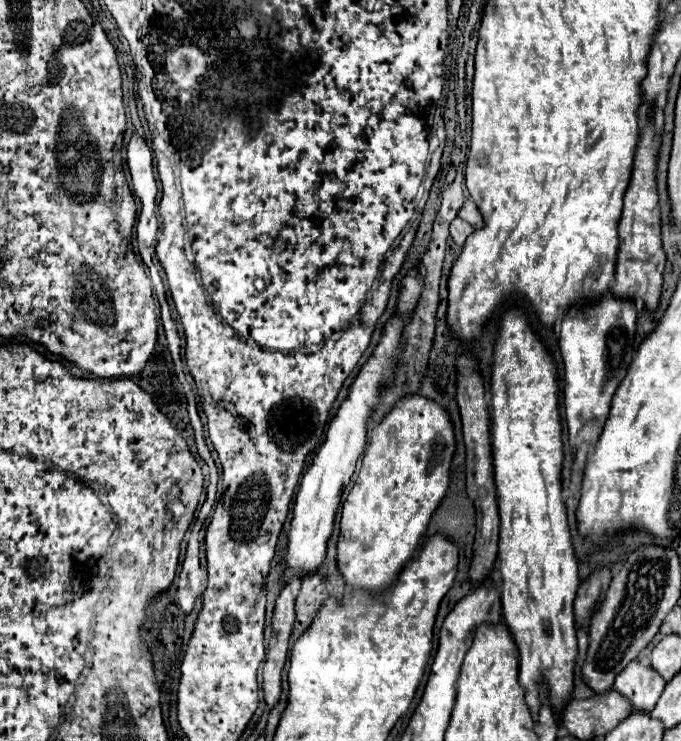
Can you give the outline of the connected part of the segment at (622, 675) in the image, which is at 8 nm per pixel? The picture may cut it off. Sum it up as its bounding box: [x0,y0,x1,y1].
[615,662,665,712]

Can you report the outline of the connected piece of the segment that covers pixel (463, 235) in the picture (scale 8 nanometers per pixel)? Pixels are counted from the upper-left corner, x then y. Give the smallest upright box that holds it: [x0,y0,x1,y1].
[451,218,473,246]

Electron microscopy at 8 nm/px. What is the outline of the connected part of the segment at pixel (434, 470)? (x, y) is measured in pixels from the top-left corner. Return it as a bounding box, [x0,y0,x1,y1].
[337,396,455,592]

